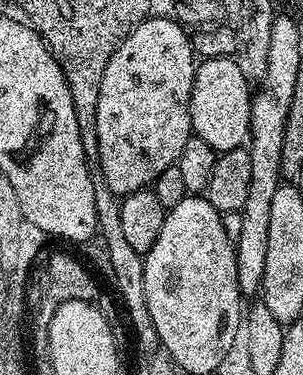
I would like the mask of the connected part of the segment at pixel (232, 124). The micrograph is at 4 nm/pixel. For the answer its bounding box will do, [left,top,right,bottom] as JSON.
[189,56,252,152]

